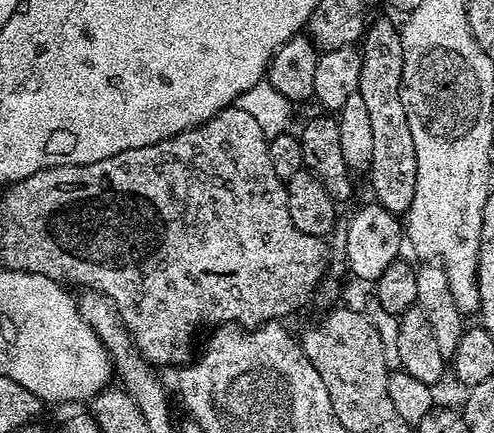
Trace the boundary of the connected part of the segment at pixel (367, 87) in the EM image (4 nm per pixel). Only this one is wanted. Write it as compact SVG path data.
M375 17L366 27L360 39L362 51L362 67L360 68L360 84L358 94L364 96L364 104L368 107L368 117L372 123L372 160L368 177L374 189L373 201L388 212L399 216L405 215L416 189L416 149L412 142L411 129L408 128L408 117L404 114L403 101L400 100L401 73L404 69L404 48L402 35L397 25L393 26L386 18Z

